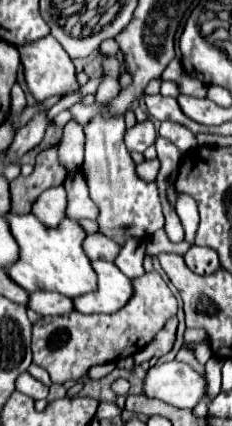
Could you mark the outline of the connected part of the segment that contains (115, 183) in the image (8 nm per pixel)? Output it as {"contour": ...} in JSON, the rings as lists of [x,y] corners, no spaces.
{"contour":[[[103,54],[103,80],[95,92],[95,102],[101,104],[101,112],[89,120],[85,126],[85,162],[83,162],[83,174],[85,182],[89,186],[89,196],[99,208],[97,224],[99,232],[115,240],[119,246],[123,246],[129,238],[147,240],[151,234],[155,234],[159,228],[163,228],[163,212],[161,202],[157,196],[155,182],[147,184],[141,178],[137,178],[135,162],[129,156],[123,137],[126,131],[123,114],[109,112],[111,100],[121,92],[119,86],[119,74],[121,64],[117,56]]]}

